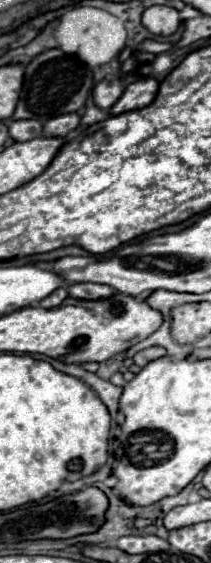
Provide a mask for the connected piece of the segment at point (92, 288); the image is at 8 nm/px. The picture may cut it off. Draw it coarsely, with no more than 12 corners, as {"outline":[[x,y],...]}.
{"outline":[[94,282],[68,286],[74,298],[110,298],[114,288]]}

